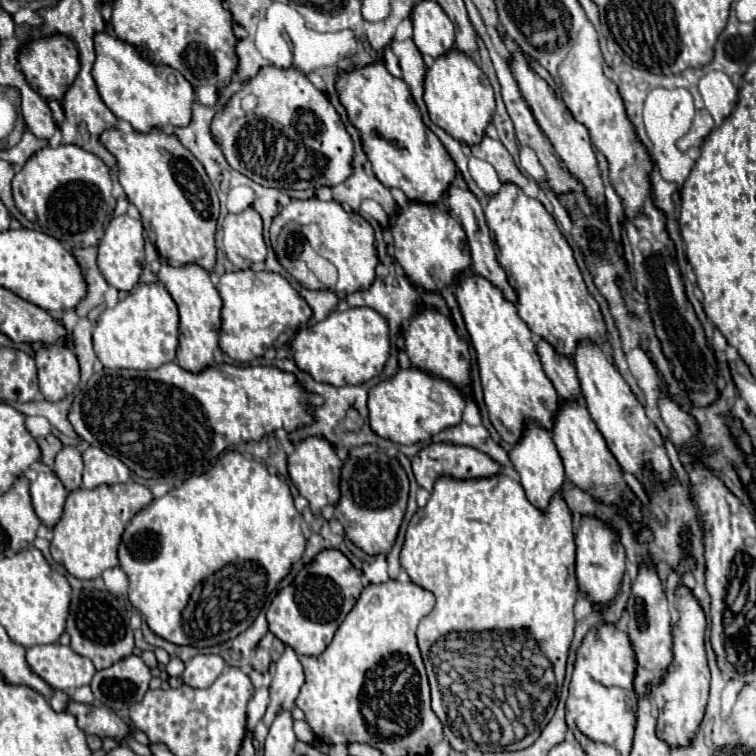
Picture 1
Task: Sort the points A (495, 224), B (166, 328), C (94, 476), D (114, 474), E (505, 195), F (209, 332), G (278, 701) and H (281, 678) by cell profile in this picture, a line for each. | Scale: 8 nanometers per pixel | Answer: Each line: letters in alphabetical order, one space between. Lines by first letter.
A E
B
C D
F
G H

